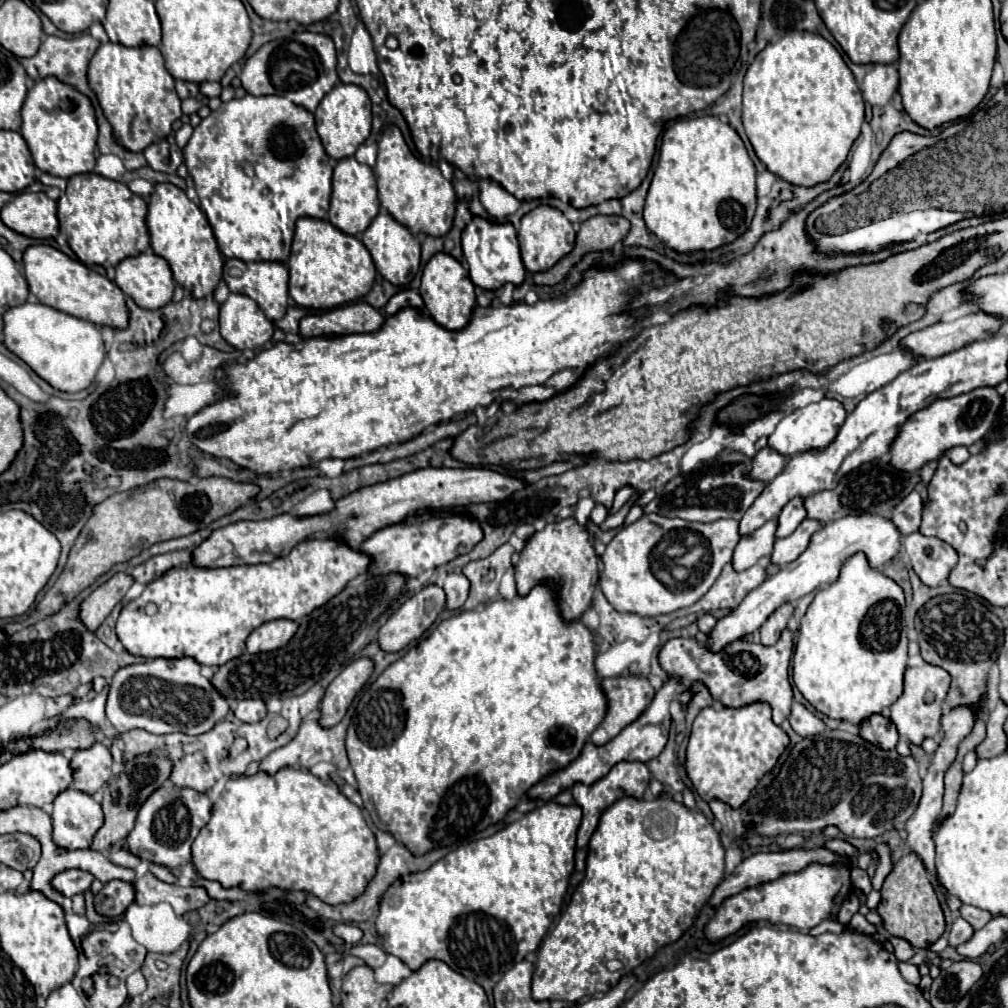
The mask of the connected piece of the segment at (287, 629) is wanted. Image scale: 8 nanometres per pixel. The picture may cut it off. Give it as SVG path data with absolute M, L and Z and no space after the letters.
M275 619L275 621L263 623L247 637L247 651L267 653L273 649L281 649L291 641L295 633L297 633L297 623L289 619Z

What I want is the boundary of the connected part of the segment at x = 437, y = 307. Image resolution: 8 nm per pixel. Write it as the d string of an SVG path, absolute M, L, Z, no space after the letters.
M437 253L431 257L431 261L423 269L421 277L421 287L419 295L425 301L425 309L437 321L441 327L449 331L461 331L465 325L469 325L469 317L473 315L473 309L477 305L477 295L475 295L475 285L469 279L469 273L463 269L463 265L453 259L451 255Z

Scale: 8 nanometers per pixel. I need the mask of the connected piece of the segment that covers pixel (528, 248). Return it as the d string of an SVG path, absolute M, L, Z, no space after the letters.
M541 205L537 209L533 209L531 213L527 213L521 219L521 227L519 227L519 245L521 245L521 259L525 263L525 269L529 273L541 273L541 271L549 271L555 263L559 263L559 259L563 259L565 255L569 255L575 247L575 229L573 225L565 219L565 215L553 207Z

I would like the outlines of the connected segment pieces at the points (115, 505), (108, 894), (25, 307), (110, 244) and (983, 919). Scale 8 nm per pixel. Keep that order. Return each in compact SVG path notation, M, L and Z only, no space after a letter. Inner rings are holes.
M221 477L197 479L197 481L175 481L175 479L157 479L147 487L133 491L129 497L113 495L101 505L95 507L95 513L87 521L81 537L75 541L67 565L59 575L57 583L45 593L37 609L59 611L65 603L73 601L83 589L93 585L97 577L107 573L113 565L125 563L131 557L139 555L143 549L153 543L183 537L195 533L209 523L241 509L259 493L259 487L253 483L235 483ZM207 501L207 503L203 503ZM207 507L207 509L205 509Z
M109 881L105 887L95 895L95 911L103 917L121 917L125 909L133 903L135 893L131 883L123 881Z
M23 303L7 309L5 317L5 345L19 359L23 359L41 379L45 379L51 387L77 393L87 389L105 359L105 345L97 325L47 307L43 303Z
M97 173L73 175L57 205L59 227L67 233L69 247L85 265L115 267L127 257L145 253L151 245L145 223L147 203L139 195L131 193L125 183L105 179Z
M963 905L963 907L961 907L961 917L967 919L967 921L973 925L973 929L981 929L981 927L985 927L985 925L991 921L993 915L991 915L989 911L977 909L977 907L973 907L973 905Z

